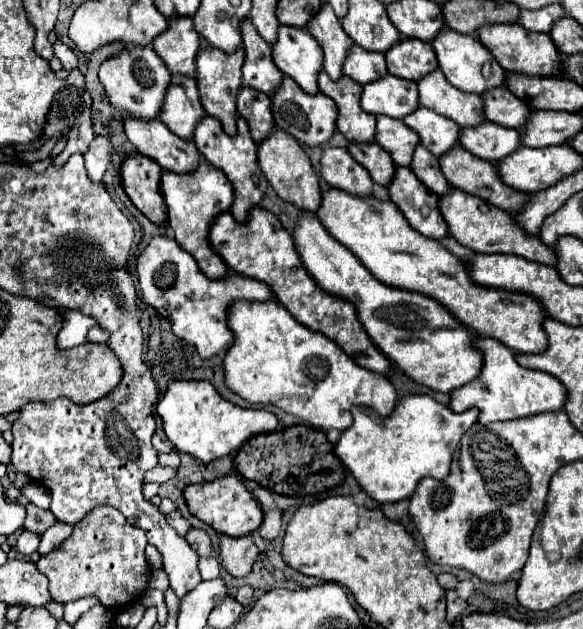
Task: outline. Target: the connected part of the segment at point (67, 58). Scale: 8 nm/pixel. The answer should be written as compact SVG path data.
M57 41L53 45L53 49L55 56L60 59L64 69L71 71L78 68L77 56L69 46L61 41Z

